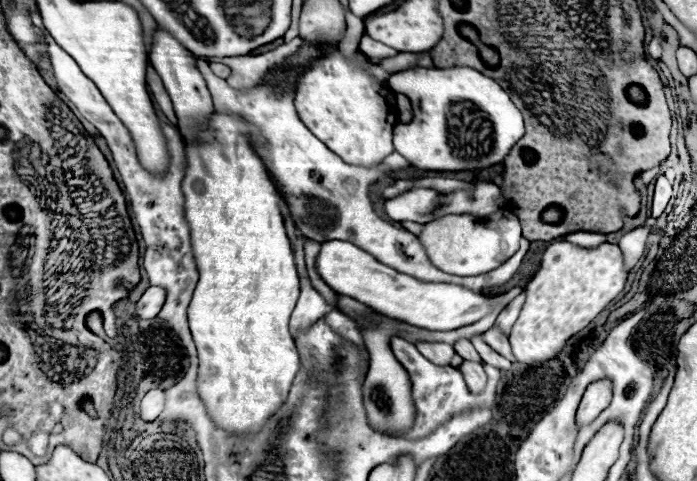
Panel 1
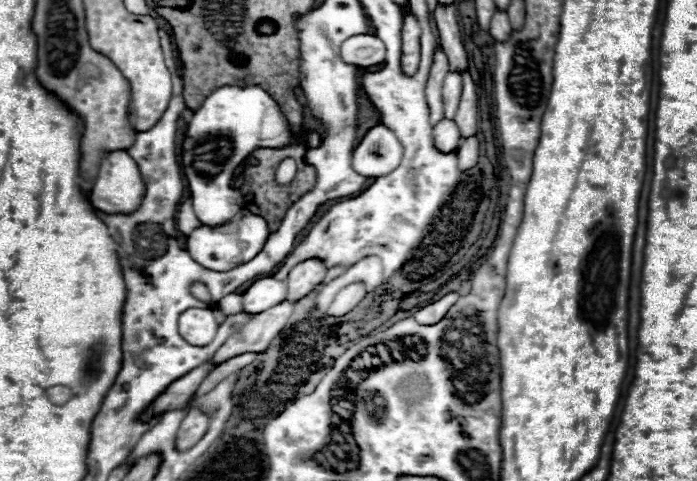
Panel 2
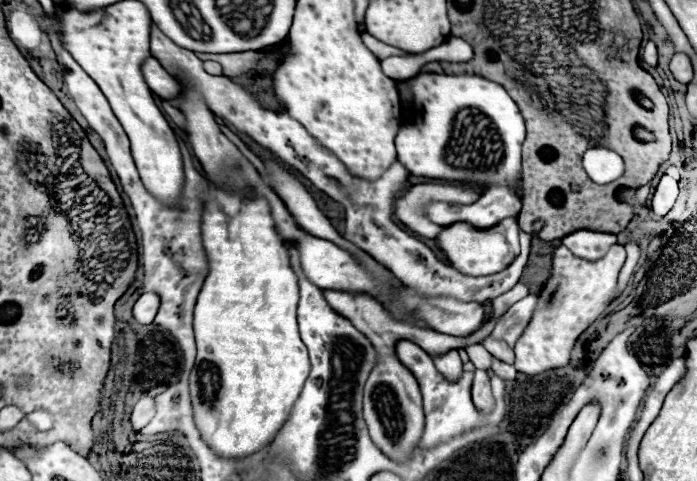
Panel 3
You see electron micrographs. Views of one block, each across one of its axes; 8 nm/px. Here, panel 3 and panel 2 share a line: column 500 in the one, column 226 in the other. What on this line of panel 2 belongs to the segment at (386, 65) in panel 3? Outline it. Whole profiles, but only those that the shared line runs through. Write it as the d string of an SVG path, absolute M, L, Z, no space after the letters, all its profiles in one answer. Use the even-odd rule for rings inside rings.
M224 86L214 90L204 100L200 109L193 114L182 144L184 174L188 178L196 216L200 218L202 224L216 226L230 220L236 212L244 208L244 200L240 200L242 194L240 190L234 192L230 188L230 180L234 176L234 168L238 168L242 160L256 148L282 148L297 143L307 148L318 148L322 141L322 134L314 130L301 130L298 133L288 130L288 122L280 112L278 104L258 86L252 88Z

